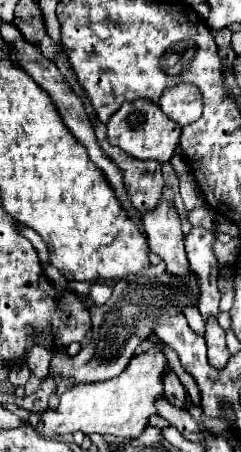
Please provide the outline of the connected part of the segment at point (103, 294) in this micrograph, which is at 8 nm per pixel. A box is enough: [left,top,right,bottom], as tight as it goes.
[92,285,110,305]

